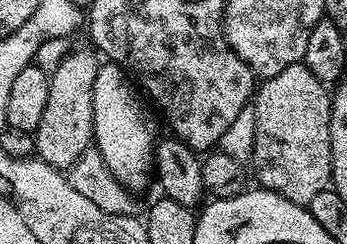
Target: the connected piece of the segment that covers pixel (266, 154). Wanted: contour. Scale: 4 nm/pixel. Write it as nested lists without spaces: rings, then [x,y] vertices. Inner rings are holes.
[[[302,63],[286,67],[284,71],[274,75],[273,77],[263,78],[259,82],[258,88],[254,93],[254,100],[250,105],[250,114],[252,113],[252,169],[256,172],[255,184],[261,189],[269,189],[278,195],[282,195],[286,199],[290,199],[290,203],[295,205],[308,206],[310,199],[314,199],[314,195],[318,195],[318,191],[329,188],[330,185],[330,96],[329,86],[324,85],[318,79],[314,79],[314,75]]]

